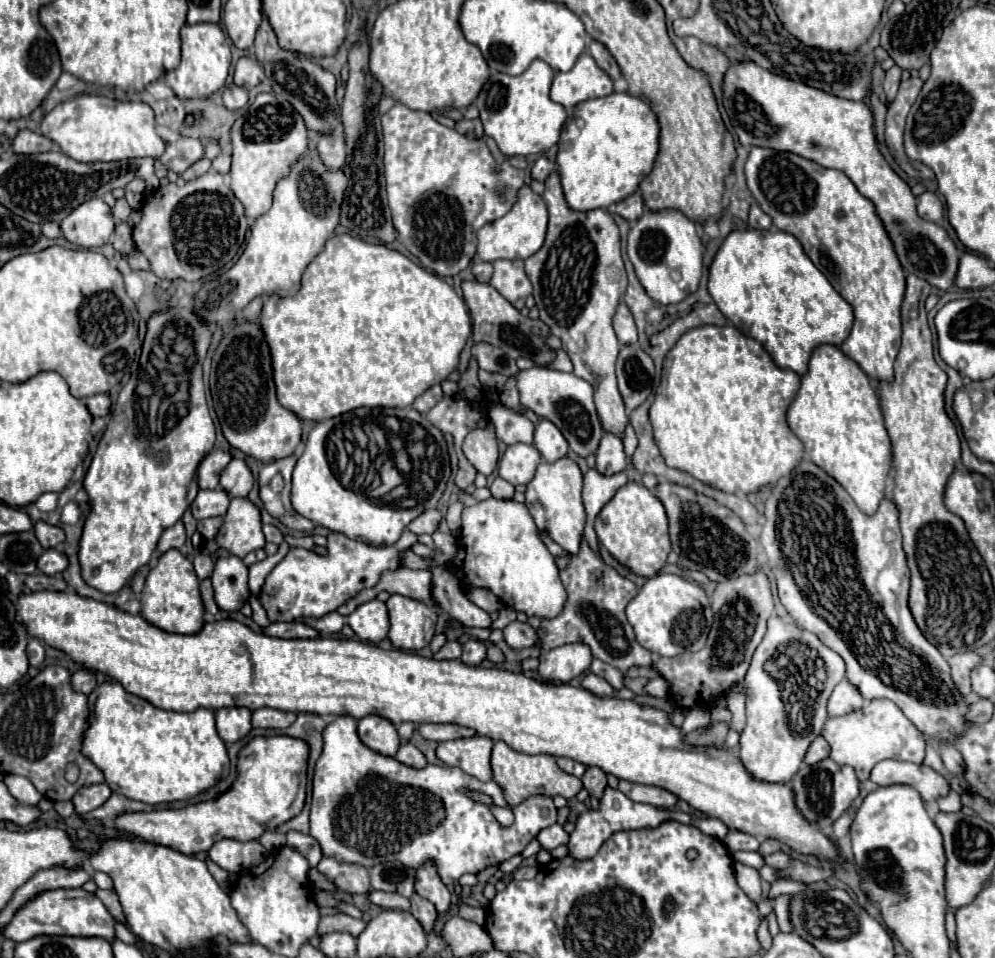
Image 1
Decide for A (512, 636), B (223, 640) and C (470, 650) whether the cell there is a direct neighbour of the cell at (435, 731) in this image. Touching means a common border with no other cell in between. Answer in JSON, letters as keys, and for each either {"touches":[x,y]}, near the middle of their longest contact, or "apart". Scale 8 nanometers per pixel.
{"A":"apart","B":{"touches":[450,723]},"C":"apart"}

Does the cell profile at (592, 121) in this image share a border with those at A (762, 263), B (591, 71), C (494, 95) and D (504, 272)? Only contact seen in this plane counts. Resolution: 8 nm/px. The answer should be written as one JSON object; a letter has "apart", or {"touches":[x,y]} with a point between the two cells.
{"A":"apart","B":{"touches":[591,98]},"C":{"touches":[561,130]},"D":"apart"}

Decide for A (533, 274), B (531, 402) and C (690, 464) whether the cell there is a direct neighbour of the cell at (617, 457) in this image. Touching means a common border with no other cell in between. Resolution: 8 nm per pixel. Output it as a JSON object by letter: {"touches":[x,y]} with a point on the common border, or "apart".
{"A":{"touches":[614,435]},"B":{"touches":[598,444]},"C":"apart"}

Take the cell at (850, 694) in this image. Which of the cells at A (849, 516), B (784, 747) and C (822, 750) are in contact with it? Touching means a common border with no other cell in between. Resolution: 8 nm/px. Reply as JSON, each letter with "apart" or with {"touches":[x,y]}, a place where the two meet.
{"A":{"touches":[855,688]},"B":{"touches":[829,697]},"C":"apart"}

